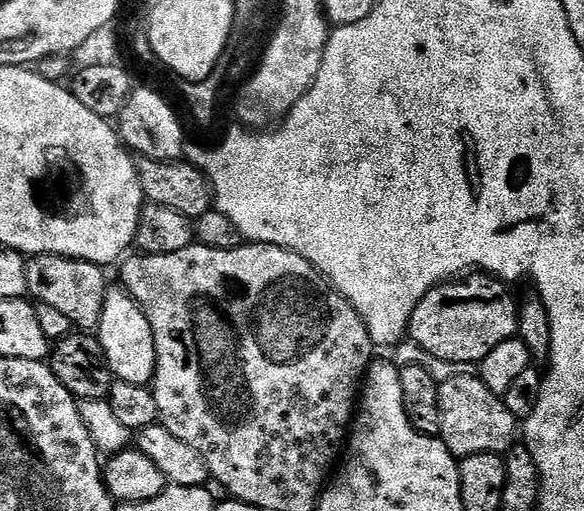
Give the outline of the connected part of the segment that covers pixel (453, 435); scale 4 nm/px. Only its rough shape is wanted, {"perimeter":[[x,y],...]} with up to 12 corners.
{"perimeter":[[477,374],[439,386],[437,435],[457,458],[505,454],[520,421]]}

